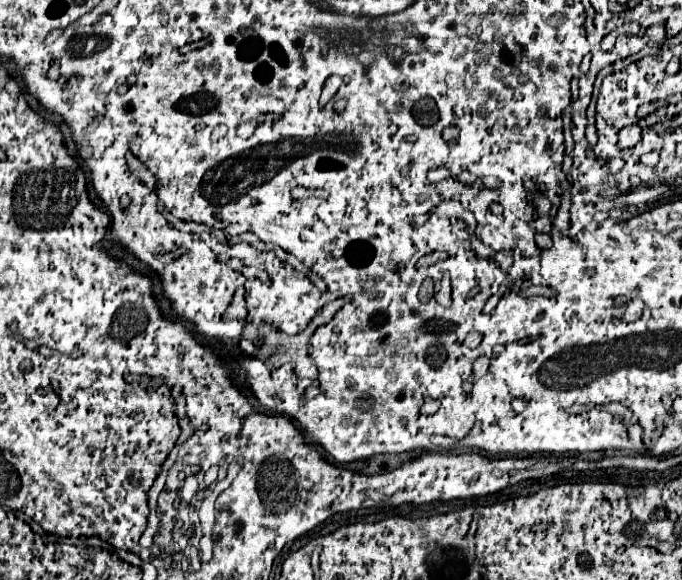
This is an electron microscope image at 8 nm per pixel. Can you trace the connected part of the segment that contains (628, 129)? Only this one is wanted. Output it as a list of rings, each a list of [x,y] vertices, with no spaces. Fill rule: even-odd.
[[[629,125],[624,127],[619,133],[619,143],[622,143],[624,140],[624,145],[626,148],[634,147],[642,137],[642,129],[638,125]]]

